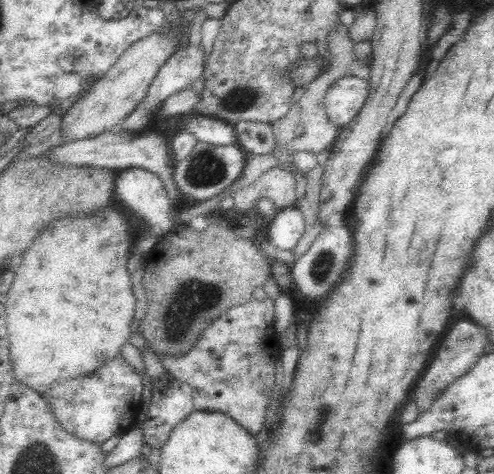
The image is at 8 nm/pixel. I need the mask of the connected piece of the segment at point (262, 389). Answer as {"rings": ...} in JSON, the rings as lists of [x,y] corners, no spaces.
{"rings":[[[253,299],[244,305],[231,307],[212,322],[196,340],[194,347],[182,357],[164,356],[161,359],[166,371],[176,379],[190,385],[193,393],[193,407],[196,411],[212,411],[228,415],[248,434],[255,437],[265,429],[267,409],[274,391],[276,362],[280,359],[280,343],[274,329],[275,304],[272,299]]]}

